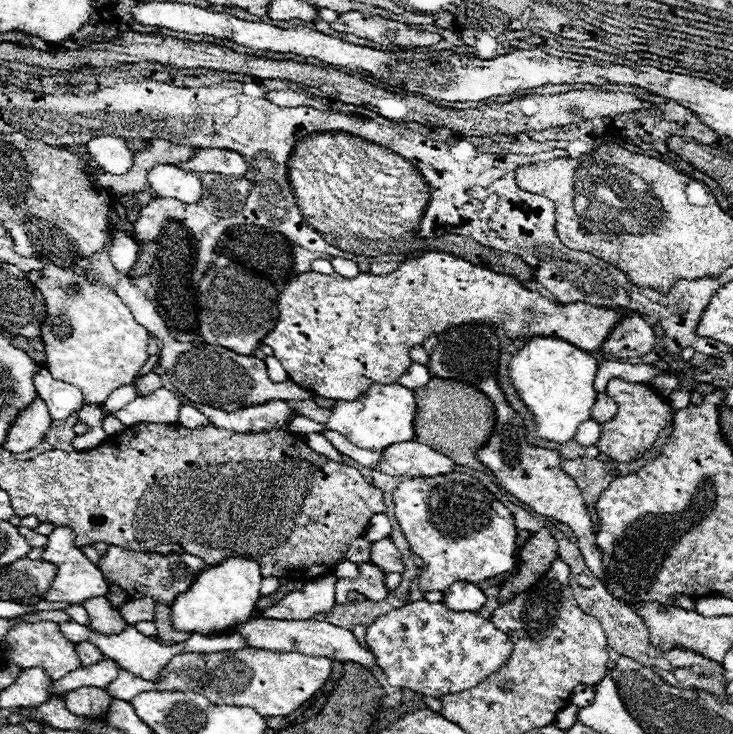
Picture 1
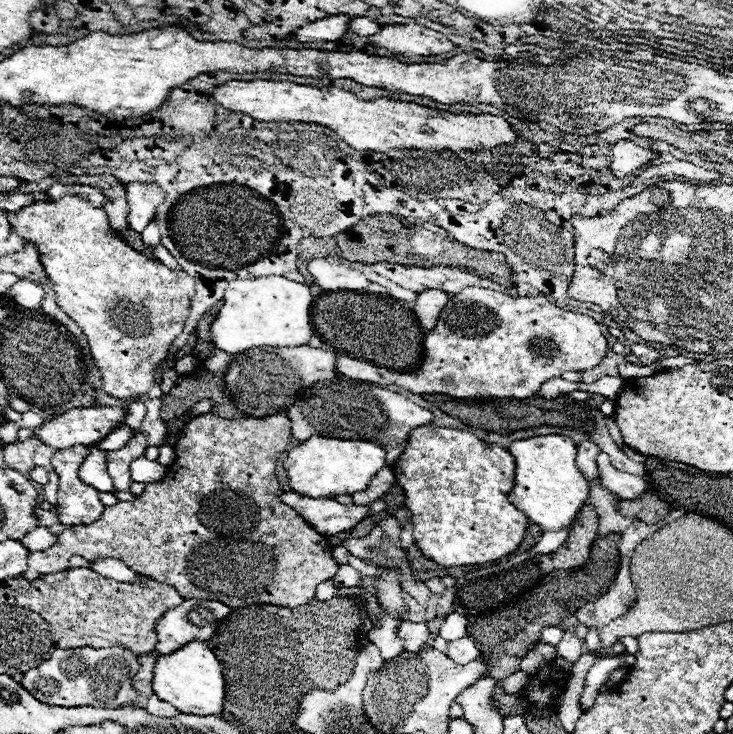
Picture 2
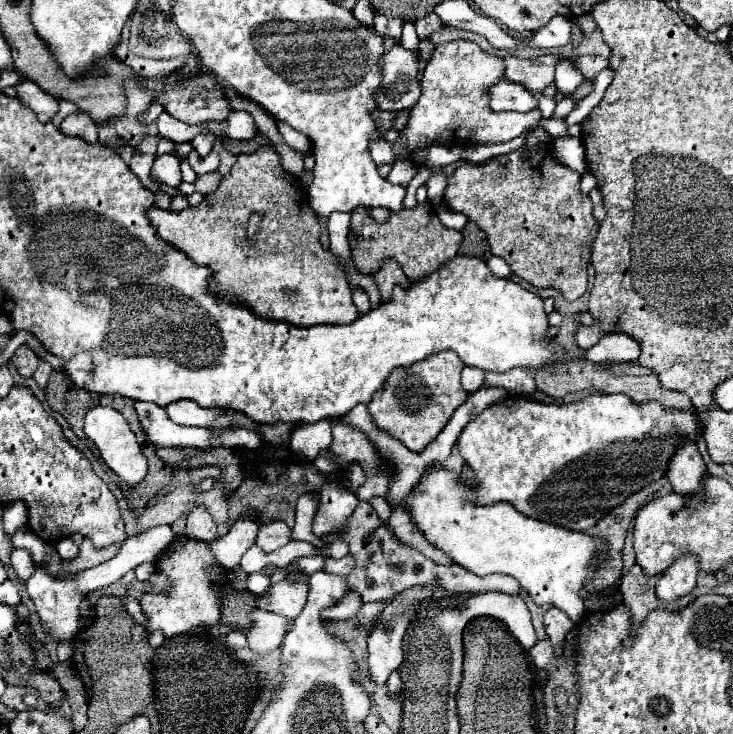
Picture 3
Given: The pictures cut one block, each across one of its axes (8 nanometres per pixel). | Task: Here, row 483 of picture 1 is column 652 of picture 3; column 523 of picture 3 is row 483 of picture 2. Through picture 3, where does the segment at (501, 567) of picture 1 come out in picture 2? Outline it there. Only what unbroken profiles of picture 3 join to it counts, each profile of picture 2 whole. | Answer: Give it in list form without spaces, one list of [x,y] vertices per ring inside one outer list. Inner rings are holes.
[[[436,424],[414,428],[410,432],[406,450],[392,472],[396,484],[400,484],[404,490],[404,504],[412,512],[410,522],[414,526],[414,540],[424,556],[442,566],[472,566],[512,554],[522,542],[528,526],[526,514],[508,500],[508,492],[514,486],[514,468],[514,456],[506,448],[486,444],[472,432],[440,428]]]

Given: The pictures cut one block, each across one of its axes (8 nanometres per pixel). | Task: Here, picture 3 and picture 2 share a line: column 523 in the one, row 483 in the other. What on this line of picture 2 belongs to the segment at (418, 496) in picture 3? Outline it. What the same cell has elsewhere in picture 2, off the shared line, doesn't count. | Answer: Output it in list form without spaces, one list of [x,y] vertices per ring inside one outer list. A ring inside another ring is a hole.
[[[548,434],[516,440],[508,450],[516,458],[514,488],[508,494],[510,502],[520,508],[532,524],[538,524],[542,532],[558,532],[570,526],[588,500],[588,482],[576,468],[576,444],[568,436]]]

